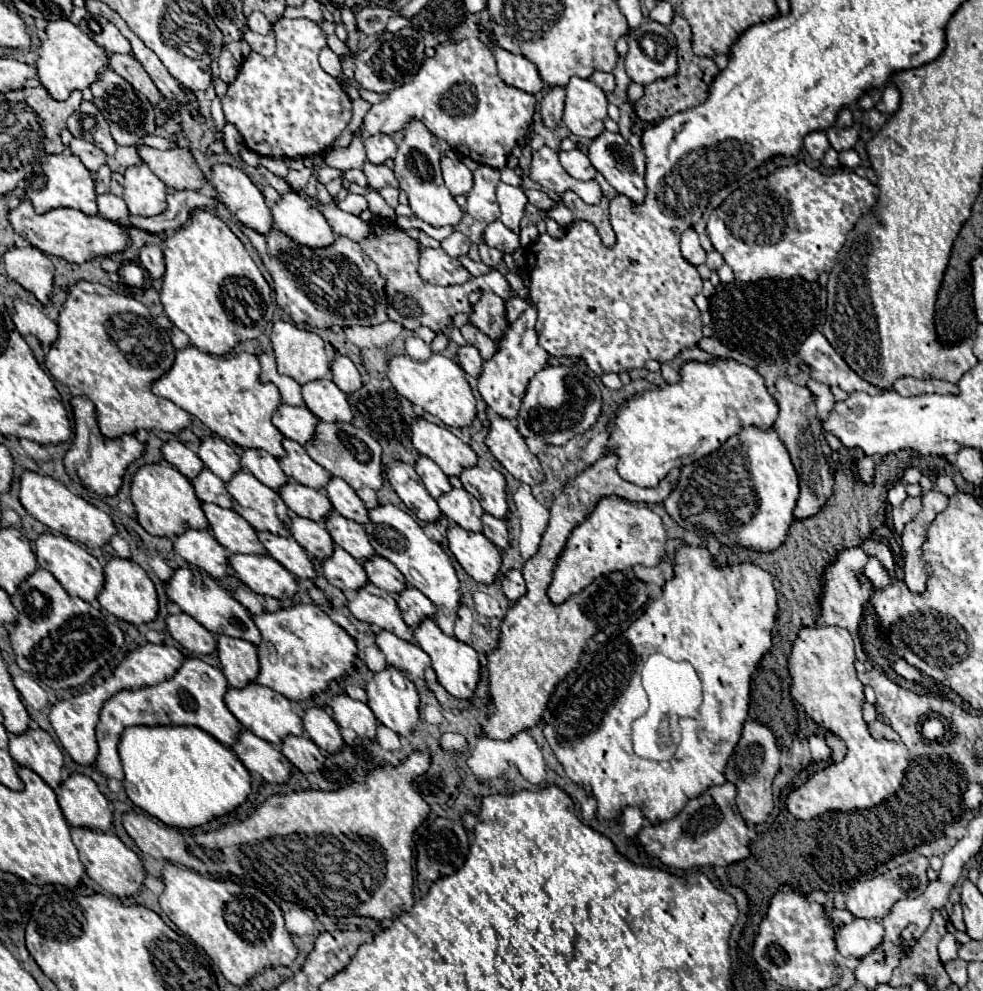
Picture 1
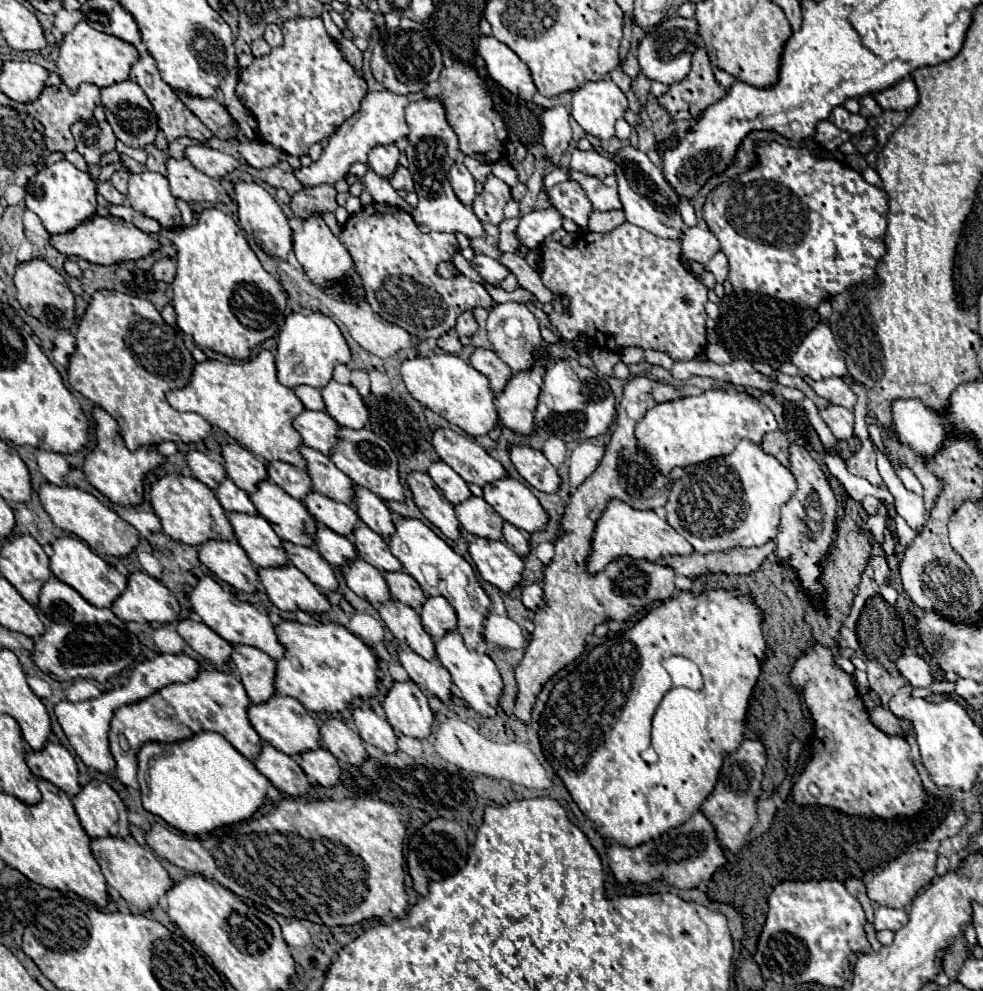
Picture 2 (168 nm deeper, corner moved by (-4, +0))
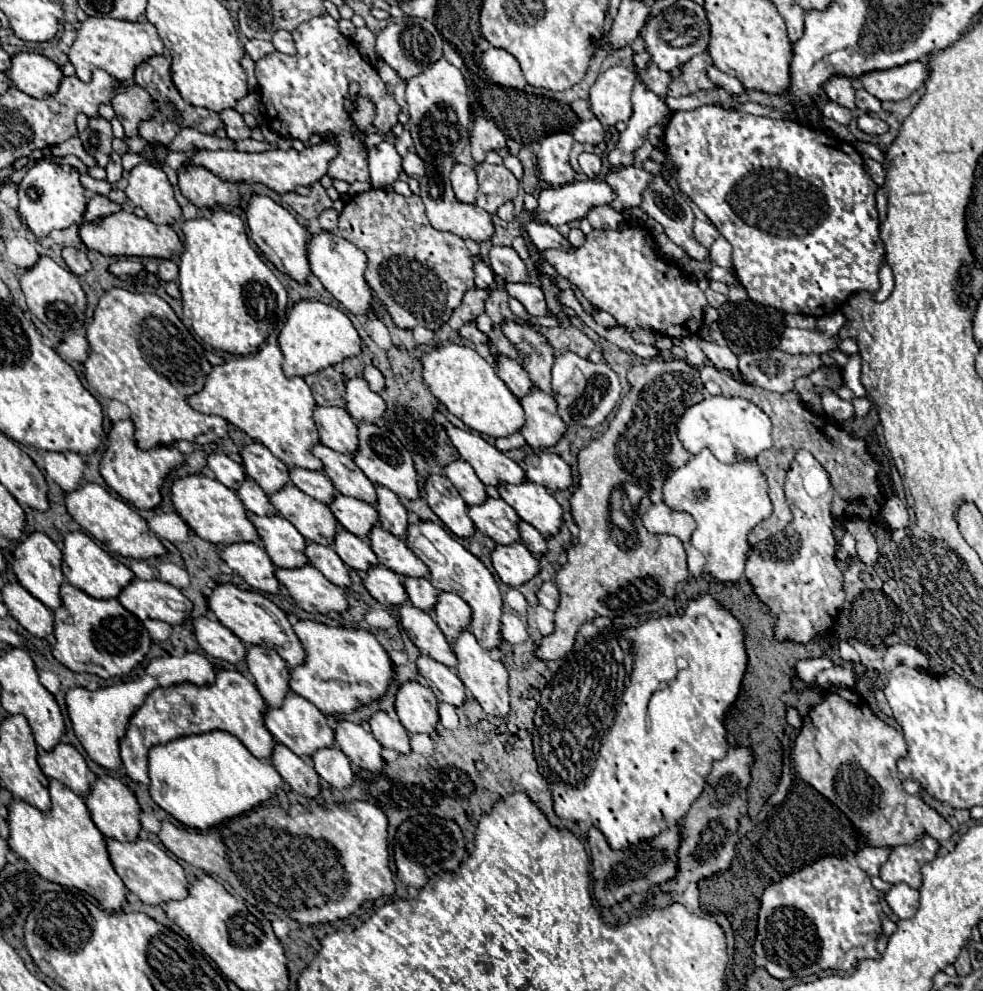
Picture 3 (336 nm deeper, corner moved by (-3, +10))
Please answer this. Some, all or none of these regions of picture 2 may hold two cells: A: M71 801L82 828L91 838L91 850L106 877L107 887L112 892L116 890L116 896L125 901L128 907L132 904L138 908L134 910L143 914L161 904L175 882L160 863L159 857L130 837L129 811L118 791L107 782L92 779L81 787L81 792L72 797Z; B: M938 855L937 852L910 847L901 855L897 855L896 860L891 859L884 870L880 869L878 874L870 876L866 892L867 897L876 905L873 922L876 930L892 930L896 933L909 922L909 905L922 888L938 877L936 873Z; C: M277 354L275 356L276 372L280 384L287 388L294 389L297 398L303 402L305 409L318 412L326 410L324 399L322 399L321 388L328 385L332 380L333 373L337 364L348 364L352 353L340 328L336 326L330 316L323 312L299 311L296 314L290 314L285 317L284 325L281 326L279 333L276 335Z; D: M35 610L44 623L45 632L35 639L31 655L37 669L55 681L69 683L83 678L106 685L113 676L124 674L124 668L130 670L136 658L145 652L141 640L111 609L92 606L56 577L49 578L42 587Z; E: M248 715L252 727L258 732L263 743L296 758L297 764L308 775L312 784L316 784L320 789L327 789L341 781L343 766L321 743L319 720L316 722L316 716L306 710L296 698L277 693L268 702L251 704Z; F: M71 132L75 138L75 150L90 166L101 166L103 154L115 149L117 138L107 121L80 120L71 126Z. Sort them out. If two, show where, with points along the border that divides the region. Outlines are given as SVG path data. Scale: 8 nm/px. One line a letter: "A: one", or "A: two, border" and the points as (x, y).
A: two, border (129, 836), (114, 837), (109, 835), (91, 839)
B: two, border (876, 906), (878, 904), (890, 905), (907, 909)
C: two, border (292, 388), (305, 384), (320, 389)
D: one
E: two, border (323, 746), (304, 751), (296, 758)
F: one

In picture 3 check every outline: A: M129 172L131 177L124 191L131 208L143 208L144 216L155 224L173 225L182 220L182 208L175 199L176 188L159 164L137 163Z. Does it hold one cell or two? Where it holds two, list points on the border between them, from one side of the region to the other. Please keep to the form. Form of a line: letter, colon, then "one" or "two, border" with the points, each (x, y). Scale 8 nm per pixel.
A: one

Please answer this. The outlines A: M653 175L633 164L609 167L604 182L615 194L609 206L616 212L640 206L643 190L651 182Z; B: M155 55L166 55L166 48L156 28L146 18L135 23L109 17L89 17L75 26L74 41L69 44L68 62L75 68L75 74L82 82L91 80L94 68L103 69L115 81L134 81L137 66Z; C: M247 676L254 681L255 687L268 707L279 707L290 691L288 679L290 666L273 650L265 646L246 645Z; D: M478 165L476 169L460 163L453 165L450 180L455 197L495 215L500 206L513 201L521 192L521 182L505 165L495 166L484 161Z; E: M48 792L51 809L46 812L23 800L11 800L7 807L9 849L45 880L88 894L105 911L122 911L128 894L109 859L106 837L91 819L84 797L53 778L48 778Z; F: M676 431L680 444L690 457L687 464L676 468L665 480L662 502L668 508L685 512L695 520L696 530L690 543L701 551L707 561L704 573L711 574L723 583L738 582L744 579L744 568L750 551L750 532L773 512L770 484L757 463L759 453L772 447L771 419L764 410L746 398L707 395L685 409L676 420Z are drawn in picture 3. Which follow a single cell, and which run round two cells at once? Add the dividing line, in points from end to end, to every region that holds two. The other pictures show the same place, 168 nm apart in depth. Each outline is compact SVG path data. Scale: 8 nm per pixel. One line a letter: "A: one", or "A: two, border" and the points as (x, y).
A: one
B: one
C: one
D: two, border (476, 169), (478, 190), (474, 202)
E: one
F: two, border (690, 455), (707, 448), (723, 462), (731, 462), (744, 457), (756, 459)

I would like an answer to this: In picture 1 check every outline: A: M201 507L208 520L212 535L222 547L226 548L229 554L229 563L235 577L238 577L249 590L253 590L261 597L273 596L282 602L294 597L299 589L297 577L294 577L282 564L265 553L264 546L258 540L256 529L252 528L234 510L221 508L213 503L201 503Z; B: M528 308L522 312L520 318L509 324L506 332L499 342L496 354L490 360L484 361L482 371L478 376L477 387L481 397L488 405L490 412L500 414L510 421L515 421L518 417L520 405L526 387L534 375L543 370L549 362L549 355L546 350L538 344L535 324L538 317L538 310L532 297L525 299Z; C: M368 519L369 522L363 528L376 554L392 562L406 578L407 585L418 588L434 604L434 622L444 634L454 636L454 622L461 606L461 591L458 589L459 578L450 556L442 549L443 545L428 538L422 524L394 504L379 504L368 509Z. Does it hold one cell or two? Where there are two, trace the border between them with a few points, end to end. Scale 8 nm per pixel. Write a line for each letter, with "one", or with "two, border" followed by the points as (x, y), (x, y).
A: two, border (264, 553), (239, 552), (229, 554)
B: one
C: one

